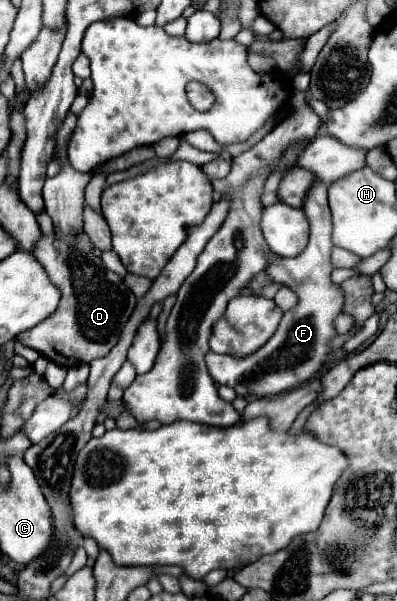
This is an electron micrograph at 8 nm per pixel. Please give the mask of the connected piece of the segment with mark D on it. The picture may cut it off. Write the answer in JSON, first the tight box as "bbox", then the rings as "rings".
{"bbox":[17,235,135,367],"rings":[[[43,235],[41,245],[37,245],[35,257],[45,267],[53,285],[61,291],[61,301],[55,313],[51,313],[35,327],[19,333],[17,339],[25,347],[35,349],[39,355],[51,359],[61,367],[83,365],[91,363],[97,357],[105,357],[115,347],[123,325],[135,309],[135,295],[125,287],[123,279],[109,269],[99,269],[91,277],[91,261],[101,259],[91,253],[87,235],[69,239]]]}

